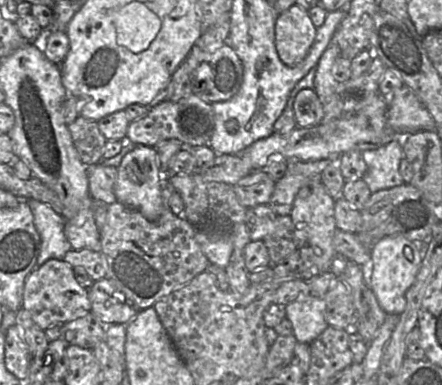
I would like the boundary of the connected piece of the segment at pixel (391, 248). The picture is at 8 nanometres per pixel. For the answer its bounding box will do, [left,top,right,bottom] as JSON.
[370,235,423,315]

